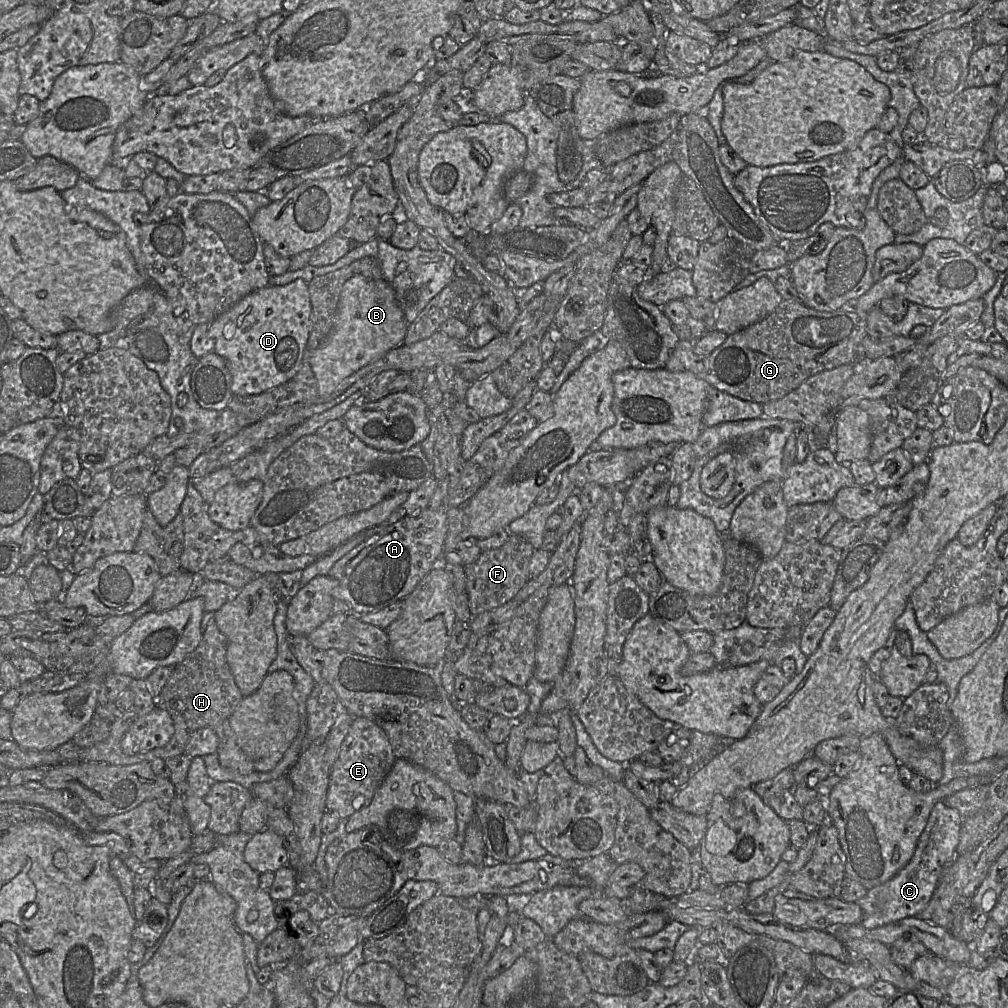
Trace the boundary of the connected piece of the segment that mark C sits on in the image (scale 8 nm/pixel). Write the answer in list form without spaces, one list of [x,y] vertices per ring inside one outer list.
[[[943,801],[933,806],[907,865],[889,881],[869,889],[866,895],[856,902],[863,912],[860,925],[866,929],[874,929],[907,917],[918,917],[930,902],[942,872],[956,859],[964,818],[958,810],[945,805]]]

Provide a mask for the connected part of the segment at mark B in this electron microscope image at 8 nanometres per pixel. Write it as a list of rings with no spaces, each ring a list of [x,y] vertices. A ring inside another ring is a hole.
[[[359,274],[348,279],[341,290],[332,331],[321,346],[311,351],[309,361],[317,380],[319,401],[333,398],[336,389],[347,377],[401,345],[408,325],[396,299],[395,291],[388,282],[384,279],[369,279]]]

